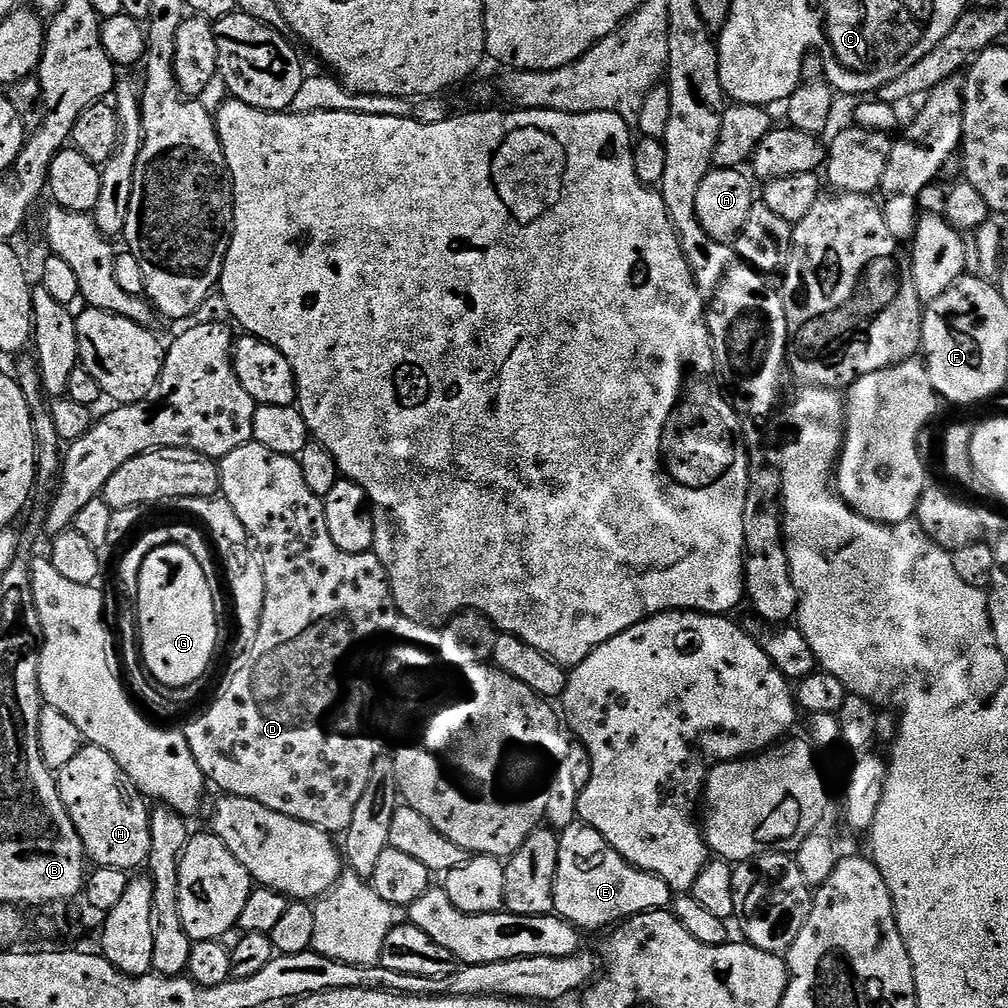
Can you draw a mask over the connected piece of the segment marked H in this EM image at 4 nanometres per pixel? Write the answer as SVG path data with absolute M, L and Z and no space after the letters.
M81 747L80 752L60 769L58 783L70 822L74 822L74 830L78 830L87 859L93 865L114 866L127 873L147 865L150 854L149 805L106 750Z

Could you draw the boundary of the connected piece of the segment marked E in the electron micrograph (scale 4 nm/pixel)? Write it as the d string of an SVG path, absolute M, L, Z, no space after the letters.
M577 822L563 829L559 833L560 857L558 858L558 870L554 878L554 898L556 899L555 915L562 920L574 925L577 930L584 928L611 929L613 926L625 921L629 916L637 916L643 912L655 912L664 910L673 903L674 893L662 878L658 878L649 872L643 872L641 868L633 868L627 864L621 856L611 848L594 830L586 823Z

